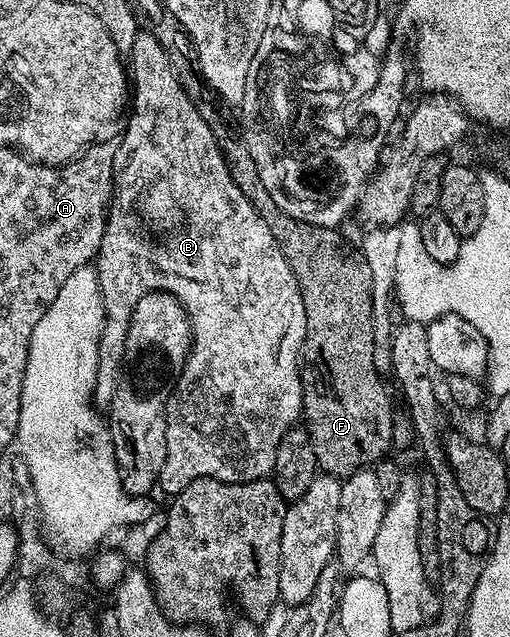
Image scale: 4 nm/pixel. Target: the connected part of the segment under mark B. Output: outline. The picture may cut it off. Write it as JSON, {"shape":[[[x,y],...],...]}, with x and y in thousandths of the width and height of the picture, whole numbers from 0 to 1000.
{"shape":[[[273,47],[273,49],[269,49],[269,52],[267,52],[267,53],[265,53],[265,66],[257,66],[257,78],[255,78],[255,80],[253,80],[253,83],[251,83],[251,85],[249,85],[249,107],[251,107],[251,111],[253,111],[253,113],[255,113],[255,115],[257,115],[257,174],[255,174],[255,176],[253,176],[253,177],[251,177],[251,182],[253,182],[253,181],[255,181],[255,182],[253,182],[253,196],[249,196],[249,198],[247,198],[247,201],[245,201],[245,207],[247,207],[247,214],[245,214],[245,215],[241,215],[241,217],[239,217],[239,220],[237,220],[237,221],[233,221],[233,223],[231,223],[231,221],[227,221],[227,226],[225,226],[225,248],[224,248],[224,250],[222,250],[222,311],[220,311],[220,314],[216,314],[216,316],[214,316],[214,336],[212,336],[212,339],[208,339],[208,342],[206,342],[206,359],[204,359],[204,361],[202,361],[202,380],[200,380],[200,381],[198,381],[198,385],[196,385],[196,386],[194,386],[194,392],[192,392],[192,394],[190,394],[190,405],[188,405],[188,410],[186,410],[186,419],[188,419],[188,424],[190,424],[190,441],[192,441],[192,443],[194,443],[194,455],[196,455],[196,457],[198,457],[198,466],[200,466],[200,468],[202,468],[202,480],[204,480],[204,482],[206,482],[206,504],[204,504],[204,505],[202,505],[202,518],[200,518],[200,520],[198,520],[198,523],[196,523],[196,524],[194,524],[194,575],[192,575],[192,576],[190,576],[190,603],[188,603],[188,604],[186,604],[186,608],[184,608],[184,609],[182,609],[182,639],[184,639],[184,641],[188,641],[188,642],[192,642],[192,644],[206,644],[206,642],[212,642],[212,639],[214,639],[214,634],[216,634],[216,633],[218,633],[218,631],[220,631],[220,630],[222,630],[222,620],[224,620],[224,619],[225,619],[225,612],[227,612],[227,611],[229,611],[229,609],[235,609],[235,608],[239,608],[239,603],[241,603],[241,573],[243,573],[243,570],[245,570],[245,538],[247,538],[247,537],[249,537],[249,512],[251,512],[251,510],[253,510],[253,501],[255,501],[255,499],[257,499],[257,493],[259,493],[259,491],[261,491],[261,488],[263,488],[263,487],[265,487],[265,480],[267,480],[267,479],[269,479],[269,476],[271,476],[271,474],[273,474],[273,468],[280,468],[280,466],[282,466],[282,465],[286,465],[286,462],[290,462],[290,460],[292,460],[292,458],[331,458],[331,460],[333,460],[333,462],[337,462],[337,463],[339,463],[339,466],[341,466],[341,468],[343,468],[343,469],[345,469],[345,471],[347,471],[347,473],[351,473],[351,476],[355,476],[355,479],[359,479],[359,482],[363,482],[363,490],[365,490],[365,493],[369,493],[369,496],[371,496],[371,510],[373,510],[373,512],[375,512],[375,513],[376,513],[376,515],[378,515],[378,543],[376,543],[376,546],[373,546],[373,549],[371,549],[371,560],[369,560],[369,562],[367,562],[367,568],[365,568],[365,570],[363,570],[363,573],[361,573],[361,575],[359,575],[359,581],[357,581],[357,582],[355,582],[355,592],[351,592],[351,593],[349,593],[349,597],[347,597],[347,600],[345,600],[345,603],[341,603],[341,604],[339,604],[339,615],[337,615],[337,617],[335,617],[335,619],[333,619],[333,620],[331,620],[331,630],[329,630],[329,631],[325,631],[325,633],[324,633],[324,680],[325,680],[325,681],[327,681],[327,719],[325,719],[325,721],[324,721],[324,730],[322,730],[322,732],[320,732],[320,738],[318,738],[318,739],[316,739],[316,750],[314,750],[314,755],[312,755],[312,766],[314,766],[314,771],[318,771],[318,769],[320,769],[320,771],[324,771],[324,772],[331,772],[331,774],[329,774],[329,776],[345,776],[345,774],[351,774],[351,772],[357,772],[357,769],[361,769],[361,766],[365,766],[365,765],[367,765],[367,763],[375,763],[375,757],[376,757],[376,755],[378,755],[378,754],[380,754],[380,752],[382,752],[382,750],[422,750],[422,752],[424,752],[424,754],[435,754],[435,755],[437,755],[437,757],[453,757],[453,758],[455,758],[455,760],[490,760],[490,758],[492,758],[492,755],[494,755],[494,754],[518,754],[518,752],[522,752],[522,749],[525,749],[525,747],[527,747],[527,746],[529,746],[529,743],[533,743],[533,739],[535,739],[535,733],[537,733],[537,732],[539,732],[539,719],[541,719],[541,708],[543,708],[543,706],[545,706],[545,705],[547,705],[547,697],[549,697],[549,691],[551,691],[551,689],[553,689],[553,688],[555,688],[555,684],[557,684],[557,683],[559,683],[559,681],[563,681],[563,678],[565,678],[565,675],[567,675],[567,672],[573,672],[573,670],[576,670],[576,667],[580,667],[580,666],[582,666],[582,664],[584,664],[584,661],[588,661],[588,659],[590,659],[590,658],[592,658],[592,653],[594,653],[594,611],[592,611],[592,608],[590,608],[590,575],[592,575],[592,570],[590,570],[590,548],[592,548],[592,546],[596,546],[596,543],[598,543],[598,526],[600,526],[600,524],[602,524],[602,493],[600,493],[600,491],[598,491],[598,488],[596,488],[596,487],[594,487],[594,468],[592,468],[592,466],[590,466],[590,451],[588,451],[588,449],[586,449],[586,443],[584,443],[584,441],[582,441],[582,438],[580,438],[580,436],[578,436],[578,430],[576,430],[576,429],[575,429],[575,425],[573,425],[573,424],[571,424],[571,418],[569,418],[569,416],[567,416],[567,413],[565,413],[565,411],[563,411],[563,405],[561,405],[561,403],[559,403],[559,402],[557,402],[557,399],[555,399],[555,397],[553,397],[553,396],[551,396],[551,394],[549,394],[549,392],[547,392],[547,386],[545,386],[545,385],[543,385],[543,377],[541,377],[541,374],[539,374],[539,372],[537,372],[537,370],[535,370],[535,369],[533,369],[533,367],[531,367],[531,361],[524,361],[524,349],[516,349],[516,342],[514,342],[514,341],[512,341],[512,338],[508,338],[508,334],[506,334],[506,333],[504,333],[504,331],[502,331],[502,330],[500,330],[500,323],[492,323],[492,317],[490,317],[490,316],[488,316],[488,312],[486,312],[486,311],[482,311],[482,308],[480,308],[480,306],[478,306],[478,305],[476,305],[476,298],[469,298],[469,292],[461,292],[461,279],[453,279],[453,273],[451,273],[451,272],[449,272],[449,268],[447,268],[447,267],[445,267],[445,254],[443,254],[443,253],[441,253],[441,245],[439,245],[439,242],[437,242],[437,240],[433,240],[433,237],[431,237],[431,235],[429,235],[429,229],[427,229],[427,228],[425,228],[425,224],[424,224],[424,223],[422,223],[422,210],[414,210],[414,198],[406,198],[406,192],[398,192],[398,179],[390,179],[390,173],[388,173],[388,171],[386,171],[386,170],[384,170],[384,168],[382,168],[382,166],[380,166],[380,165],[378,165],[378,162],[376,162],[376,160],[375,160],[375,154],[373,154],[373,152],[371,152],[371,151],[369,151],[369,148],[365,148],[365,144],[363,144],[363,146],[359,146],[359,148],[351,148],[351,151],[347,151],[347,148],[343,148],[343,132],[355,132],[355,130],[353,130],[353,129],[339,129],[339,124],[341,124],[341,122],[343,122],[343,121],[347,121],[347,118],[345,118],[345,116],[335,116],[335,108],[337,108],[337,107],[327,107],[327,96],[331,96],[331,94],[333,94],[333,93],[335,93],[335,82],[333,82],[333,77],[329,77],[329,78],[327,78],[327,77],[324,77],[324,75],[322,75],[322,72],[320,72],[320,71],[316,71],[316,63],[314,63],[314,60],[312,60],[312,58],[308,58],[308,57],[306,57],[306,53],[304,53],[304,52],[300,52],[300,50],[284,50],[284,47]]]}

